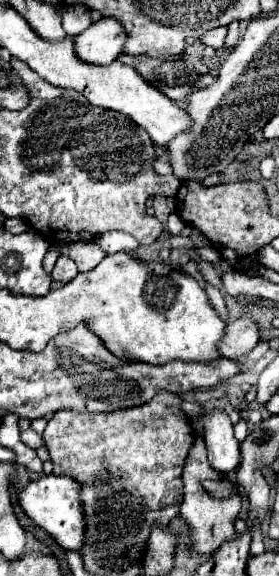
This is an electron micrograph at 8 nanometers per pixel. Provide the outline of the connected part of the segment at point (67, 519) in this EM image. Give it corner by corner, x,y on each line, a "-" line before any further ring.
42,476
18,494
20,506
24,508
26,516
32,518
40,528
44,528
64,550
78,552
82,556
82,546
86,540
86,520
84,520
84,502
80,496
82,488
76,480
68,476

